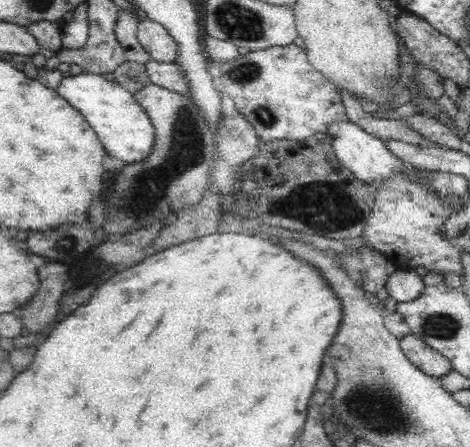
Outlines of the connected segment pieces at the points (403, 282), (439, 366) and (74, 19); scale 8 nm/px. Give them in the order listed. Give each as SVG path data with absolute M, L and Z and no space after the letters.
M414 269L394 271L386 278L382 287L397 303L409 303L411 300L418 298L425 288L421 277Z
M411 332L399 340L399 345L409 361L431 377L438 379L450 372L451 364L448 358Z
M80 4L68 12L60 21L62 23L61 46L66 50L84 50L88 46L89 23L88 5Z

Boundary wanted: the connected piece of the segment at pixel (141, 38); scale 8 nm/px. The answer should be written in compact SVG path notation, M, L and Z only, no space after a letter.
M142 20L136 30L139 44L148 52L150 59L160 63L178 61L179 47L174 38L158 22Z

